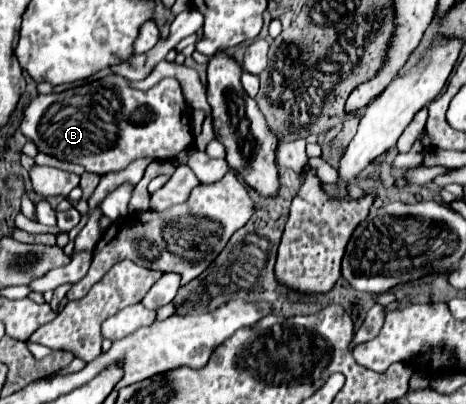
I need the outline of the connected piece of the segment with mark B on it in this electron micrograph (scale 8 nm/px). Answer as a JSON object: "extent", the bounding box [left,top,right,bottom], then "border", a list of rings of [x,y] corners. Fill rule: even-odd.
{"extent":[20,74,194,198],"border":[[[116,74],[106,76],[104,80],[74,86],[60,94],[36,96],[30,102],[30,106],[24,110],[20,130],[28,140],[32,140],[36,144],[36,148],[40,152],[50,154],[64,162],[80,164],[86,168],[86,172],[82,174],[82,182],[80,182],[80,188],[84,190],[82,198],[90,198],[90,194],[98,186],[102,174],[124,170],[130,162],[134,162],[136,158],[142,158],[142,156],[154,156],[158,160],[174,158],[178,152],[190,148],[190,144],[194,140],[188,132],[188,106],[184,102],[178,80],[164,78],[154,88],[142,92],[142,90],[130,88],[128,80],[122,76],[116,76]]]}

